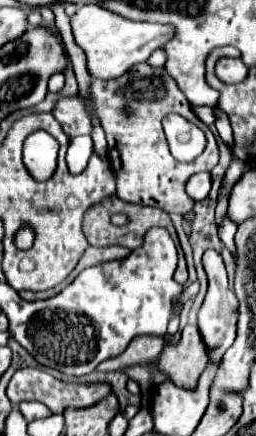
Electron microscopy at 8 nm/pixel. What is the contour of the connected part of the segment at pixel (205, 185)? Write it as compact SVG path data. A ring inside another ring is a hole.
M196 173L192 175L192 179L188 179L186 183L186 193L194 199L194 201L202 201L208 197L208 191L210 191L210 173Z

